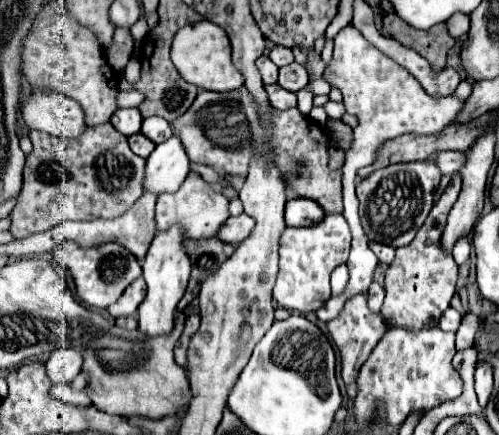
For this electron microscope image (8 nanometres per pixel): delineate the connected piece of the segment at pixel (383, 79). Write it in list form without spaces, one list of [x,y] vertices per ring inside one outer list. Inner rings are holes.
[[[353,24],[345,26],[335,36],[333,60],[331,60],[329,70],[323,76],[329,84],[337,86],[343,92],[343,104],[345,104],[347,114],[353,114],[359,118],[359,124],[353,130],[353,144],[347,150],[343,164],[343,204],[345,204],[343,216],[349,224],[351,234],[353,234],[347,260],[349,284],[341,296],[331,298],[317,312],[321,322],[329,322],[331,318],[335,318],[335,314],[339,314],[345,298],[349,298],[351,294],[367,294],[369,284],[373,282],[373,276],[375,276],[375,270],[379,264],[377,256],[369,248],[369,240],[367,240],[367,236],[361,228],[361,220],[359,220],[359,210],[357,210],[359,202],[355,196],[357,170],[373,164],[377,160],[379,148],[387,140],[393,140],[393,138],[403,136],[407,132],[437,134],[439,130],[443,130],[443,126],[451,124],[457,118],[457,114],[465,106],[465,100],[461,100],[457,96],[447,96],[447,98],[437,98],[437,100],[431,98],[421,88],[421,84],[415,78],[411,78],[411,74],[407,74],[407,70],[403,70],[403,66],[393,62],[389,56],[379,52],[375,46],[371,46]]]

